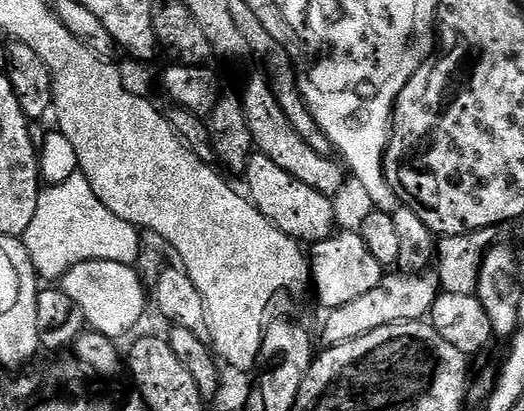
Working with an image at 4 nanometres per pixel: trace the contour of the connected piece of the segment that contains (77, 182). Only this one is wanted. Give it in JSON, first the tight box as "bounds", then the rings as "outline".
{"bounds":[23,174,141,281],"outline":[[[73,174],[69,180],[61,184],[46,186],[41,192],[35,217],[31,217],[31,225],[27,225],[23,242],[31,257],[31,265],[37,270],[38,276],[45,281],[61,281],[65,274],[75,265],[85,261],[111,261],[136,264],[141,244],[141,231],[132,223],[123,221],[123,217],[115,217],[99,197],[95,197],[95,189],[83,174]]]}

